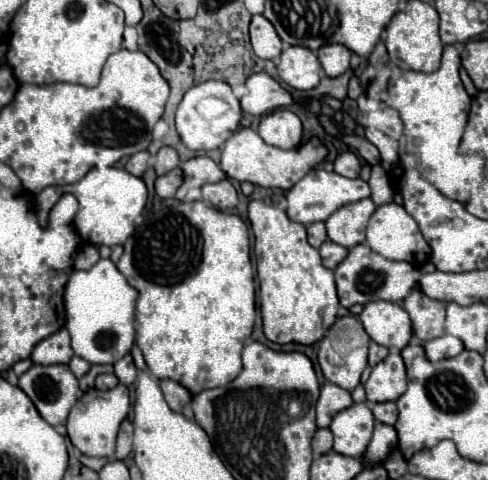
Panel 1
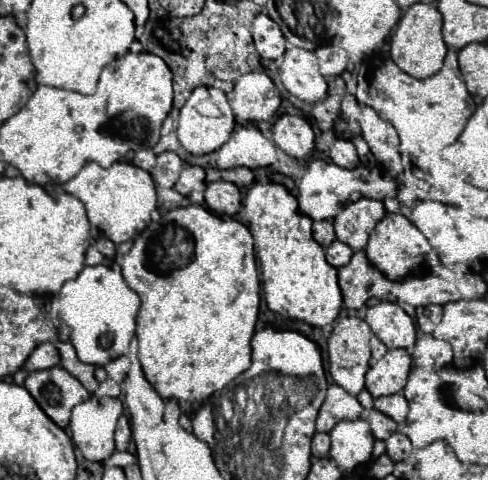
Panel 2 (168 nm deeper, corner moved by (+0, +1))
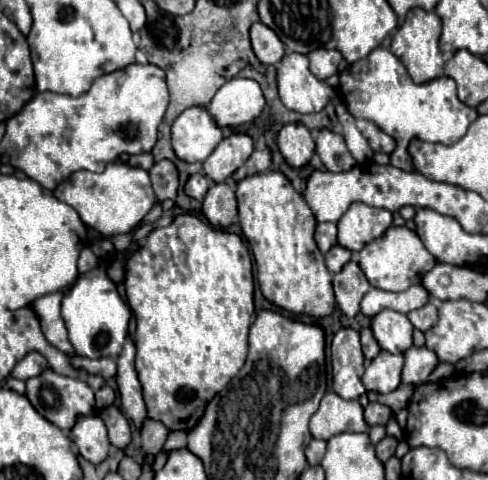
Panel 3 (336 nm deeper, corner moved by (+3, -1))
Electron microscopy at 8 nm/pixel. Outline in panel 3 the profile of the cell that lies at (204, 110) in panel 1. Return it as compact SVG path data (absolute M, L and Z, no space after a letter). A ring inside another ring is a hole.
M202 106L184 110L172 124L172 146L184 162L204 162L222 138L222 128Z

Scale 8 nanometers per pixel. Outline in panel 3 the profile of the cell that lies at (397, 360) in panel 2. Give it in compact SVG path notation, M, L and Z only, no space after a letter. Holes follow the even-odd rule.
M382 350L378 358L374 358L366 368L362 376L362 384L366 386L366 390L388 394L400 386L402 366L404 366L402 354L390 354Z

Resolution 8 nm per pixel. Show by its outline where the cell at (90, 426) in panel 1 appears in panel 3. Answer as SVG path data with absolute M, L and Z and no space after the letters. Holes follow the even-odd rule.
M78 416L74 428L70 430L70 440L76 444L82 458L92 464L100 464L110 450L106 426L100 416Z

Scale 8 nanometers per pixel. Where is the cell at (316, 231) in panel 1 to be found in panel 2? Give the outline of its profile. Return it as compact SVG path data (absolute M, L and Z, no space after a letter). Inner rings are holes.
M319 220L319 222L313 222L313 238L323 246L327 248L333 240L335 240L335 230L333 230L333 224L329 220Z

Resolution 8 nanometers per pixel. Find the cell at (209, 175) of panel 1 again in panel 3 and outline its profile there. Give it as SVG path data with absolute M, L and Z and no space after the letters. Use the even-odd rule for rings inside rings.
M268 148L266 150L254 150L254 154L246 160L246 164L232 174L232 180L240 182L246 176L254 176L254 174L266 172L268 168L270 168L270 150Z

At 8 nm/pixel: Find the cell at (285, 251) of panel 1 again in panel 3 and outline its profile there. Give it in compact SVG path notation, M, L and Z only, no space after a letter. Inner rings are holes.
M262 172L244 178L236 190L238 216L242 232L252 248L258 272L258 284L264 298L292 314L326 318L336 300L332 292L332 274L314 242L316 218L306 200L292 188L282 172Z

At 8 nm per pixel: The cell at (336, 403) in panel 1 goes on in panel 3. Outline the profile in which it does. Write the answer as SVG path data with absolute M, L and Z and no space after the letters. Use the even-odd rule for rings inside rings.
M326 392L318 412L310 418L314 438L328 440L340 432L366 432L362 406L358 400L344 400L336 392Z

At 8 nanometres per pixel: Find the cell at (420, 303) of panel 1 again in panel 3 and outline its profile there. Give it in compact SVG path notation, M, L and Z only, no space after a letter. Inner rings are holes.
M426 304L418 310L412 310L408 314L408 320L414 324L414 328L426 332L428 328L432 328L438 322L438 308L434 304Z

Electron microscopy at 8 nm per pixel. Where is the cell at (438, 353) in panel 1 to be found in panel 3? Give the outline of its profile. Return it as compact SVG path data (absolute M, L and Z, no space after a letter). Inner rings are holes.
M412 346L404 352L404 370L402 370L402 382L408 384L420 384L426 382L432 370L438 366L438 356L428 350L426 346Z

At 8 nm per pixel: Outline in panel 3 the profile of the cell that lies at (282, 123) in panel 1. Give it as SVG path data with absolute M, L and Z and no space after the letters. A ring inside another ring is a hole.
M284 124L278 132L278 148L292 168L302 168L314 154L314 140L304 124Z

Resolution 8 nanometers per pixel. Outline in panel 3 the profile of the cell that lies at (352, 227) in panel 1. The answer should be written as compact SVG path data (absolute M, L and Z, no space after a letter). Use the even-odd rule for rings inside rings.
M354 202L338 220L338 244L352 252L360 252L366 242L382 236L390 224L392 214L388 210Z

